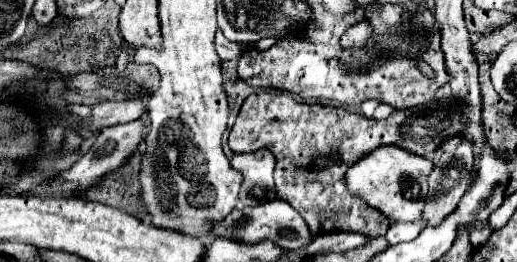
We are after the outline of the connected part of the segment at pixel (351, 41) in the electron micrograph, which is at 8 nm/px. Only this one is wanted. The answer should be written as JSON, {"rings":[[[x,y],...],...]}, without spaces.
{"rings":[[[359,23],[359,25],[355,25],[355,27],[349,27],[347,33],[345,33],[343,39],[341,39],[343,49],[363,47],[365,41],[367,41],[367,37],[369,37],[369,33],[371,33],[371,27],[369,27],[367,23]]]}

